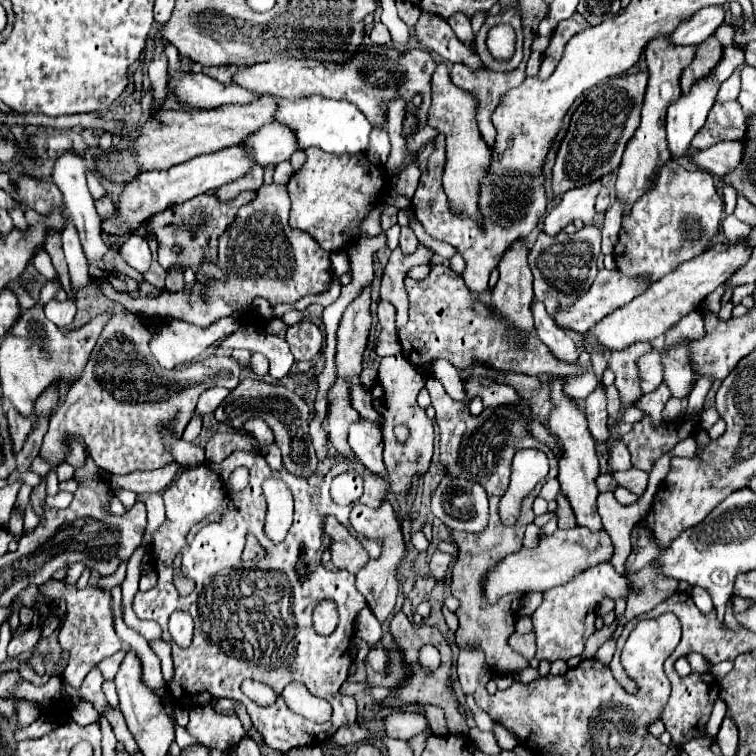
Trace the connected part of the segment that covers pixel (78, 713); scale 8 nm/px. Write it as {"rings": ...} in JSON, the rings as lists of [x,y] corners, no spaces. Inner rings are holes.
{"rings":[[[83,700],[83,702],[79,702],[79,704],[71,710],[71,718],[73,718],[79,726],[89,726],[89,724],[93,724],[93,722],[99,722],[99,720],[101,720],[101,714],[93,708],[91,702]]]}

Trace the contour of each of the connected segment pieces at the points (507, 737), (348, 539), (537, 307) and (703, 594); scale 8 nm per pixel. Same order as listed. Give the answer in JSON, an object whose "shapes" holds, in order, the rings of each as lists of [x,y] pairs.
{"shapes":[[[[493,724],[493,736],[495,736],[495,742],[499,744],[501,750],[513,750],[519,744],[517,736],[501,724]]],[[[327,516],[325,532],[331,538],[331,562],[335,568],[353,568],[349,572],[357,574],[369,562],[367,550],[355,536],[349,534],[349,530],[335,516]]],[[[533,300],[533,318],[535,318],[537,334],[543,340],[543,344],[547,344],[553,358],[557,358],[559,362],[565,362],[565,364],[577,364],[579,354],[581,354],[579,348],[565,332],[553,328],[553,320],[545,312],[545,306],[539,300]]],[[[694,587],[691,592],[691,597],[695,605],[703,612],[708,614],[713,609],[714,605],[708,592],[701,587]]]]}

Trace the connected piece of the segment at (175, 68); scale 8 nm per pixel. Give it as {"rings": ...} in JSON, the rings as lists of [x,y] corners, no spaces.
{"rings":[[[167,44],[167,60],[169,60],[169,76],[173,92],[185,104],[185,108],[201,110],[201,108],[217,108],[223,104],[251,104],[261,96],[249,92],[237,84],[225,86],[205,74],[181,72],[181,56],[173,44]]]}

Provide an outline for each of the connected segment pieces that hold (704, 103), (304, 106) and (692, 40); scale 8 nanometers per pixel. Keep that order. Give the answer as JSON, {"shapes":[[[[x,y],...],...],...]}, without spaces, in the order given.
{"shapes":[[[[733,44],[733,46],[727,46],[725,52],[723,52],[721,62],[717,64],[717,68],[713,68],[713,72],[709,72],[709,76],[697,80],[697,82],[691,86],[689,94],[683,94],[681,98],[677,98],[677,100],[669,106],[669,110],[667,110],[667,142],[669,142],[671,154],[675,154],[675,156],[687,156],[687,152],[689,152],[689,142],[693,140],[693,136],[695,136],[695,134],[701,130],[701,126],[705,124],[707,114],[709,114],[709,110],[711,110],[713,104],[715,104],[715,96],[717,96],[717,92],[719,92],[719,86],[733,74],[733,70],[735,70],[743,60],[745,60],[745,54],[743,54],[743,50],[741,50],[739,46],[735,46],[735,44]]],[[[315,94],[295,100],[279,98],[273,120],[287,126],[293,132],[297,140],[297,150],[307,150],[315,146],[333,154],[357,154],[365,152],[369,146],[369,120],[355,104],[349,102],[339,102]]],[[[709,6],[701,8],[691,18],[683,20],[675,32],[669,34],[669,42],[675,46],[697,46],[703,40],[707,40],[723,22],[725,14],[721,6]]]]}

